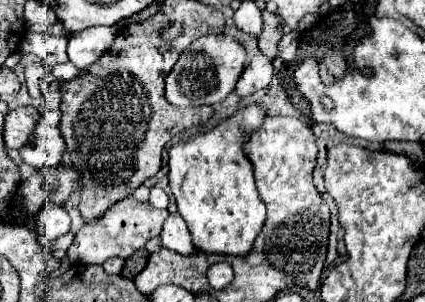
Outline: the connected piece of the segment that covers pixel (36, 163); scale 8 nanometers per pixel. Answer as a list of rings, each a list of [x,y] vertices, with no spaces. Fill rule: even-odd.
[[[47,110],[35,126],[31,140],[19,150],[21,158],[33,168],[57,168],[61,164],[65,142],[61,140],[61,132],[57,122],[61,118],[61,110]]]

